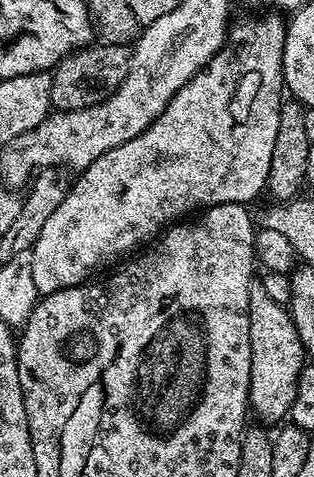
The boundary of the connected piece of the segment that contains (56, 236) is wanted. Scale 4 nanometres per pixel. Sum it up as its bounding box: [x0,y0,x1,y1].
[29,16,286,294]

